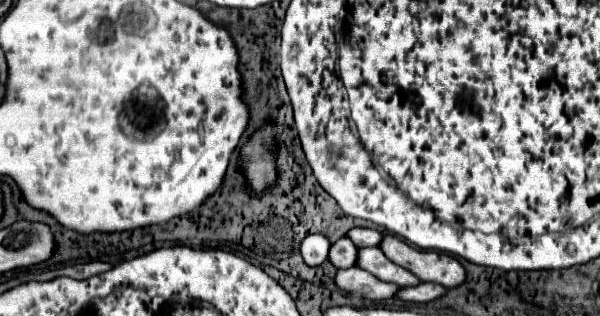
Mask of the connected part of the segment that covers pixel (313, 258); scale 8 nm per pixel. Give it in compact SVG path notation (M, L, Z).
M308 235L300 247L300 253L302 253L306 265L310 265L310 267L322 265L328 259L330 245L332 243L324 235Z

